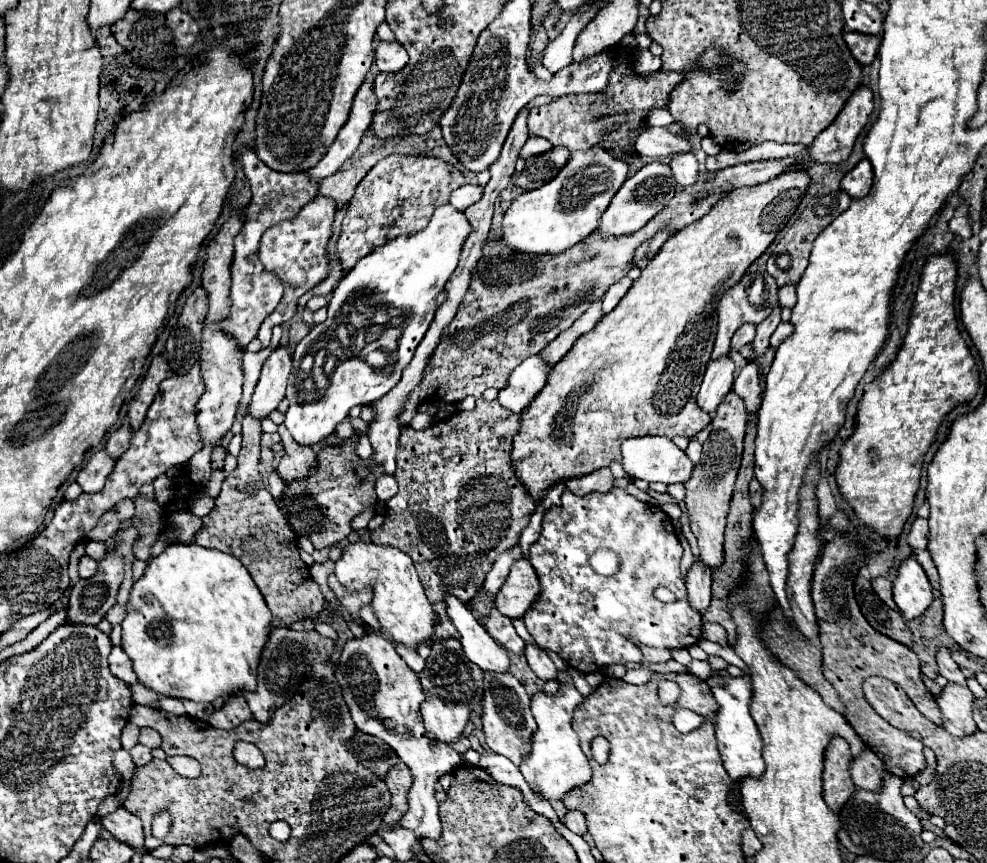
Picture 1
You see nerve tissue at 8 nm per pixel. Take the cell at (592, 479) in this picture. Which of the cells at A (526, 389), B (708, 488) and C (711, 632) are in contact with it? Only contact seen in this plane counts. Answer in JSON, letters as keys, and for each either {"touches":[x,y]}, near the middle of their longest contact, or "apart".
{"A":"apart","B":"apart","C":"apart"}

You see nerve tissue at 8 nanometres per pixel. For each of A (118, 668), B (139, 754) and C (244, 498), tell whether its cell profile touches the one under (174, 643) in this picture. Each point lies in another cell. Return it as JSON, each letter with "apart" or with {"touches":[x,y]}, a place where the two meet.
{"A":{"touches":[130,662]},"B":"apart","C":{"touches":[247,571]}}

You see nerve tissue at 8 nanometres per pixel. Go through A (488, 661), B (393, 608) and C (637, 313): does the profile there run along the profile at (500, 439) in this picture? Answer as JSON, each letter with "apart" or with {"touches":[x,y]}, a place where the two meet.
{"A":{"touches":[445,612]},"B":{"touches":[418,578]},"C":{"touches":[516,433]}}

